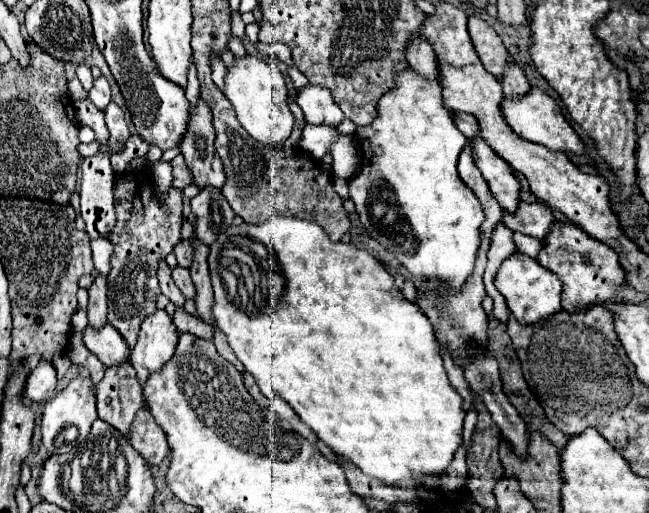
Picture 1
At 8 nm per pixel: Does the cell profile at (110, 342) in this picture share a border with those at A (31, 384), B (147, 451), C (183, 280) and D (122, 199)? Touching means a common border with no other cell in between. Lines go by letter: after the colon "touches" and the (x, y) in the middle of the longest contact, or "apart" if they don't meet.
A: apart
B: apart
C: apart
D: touches (120, 334)

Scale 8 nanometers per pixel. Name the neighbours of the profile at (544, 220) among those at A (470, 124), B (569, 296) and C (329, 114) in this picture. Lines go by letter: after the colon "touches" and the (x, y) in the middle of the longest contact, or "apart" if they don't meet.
A: apart
B: touches (550, 231)
C: apart

